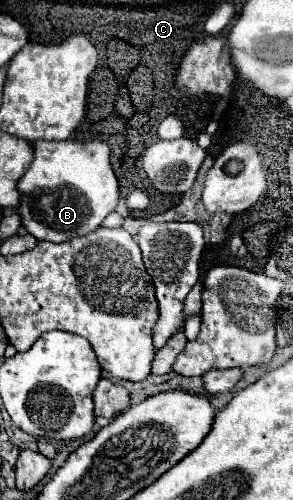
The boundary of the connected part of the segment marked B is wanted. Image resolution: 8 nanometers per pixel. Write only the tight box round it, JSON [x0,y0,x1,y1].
[19,140,119,242]

